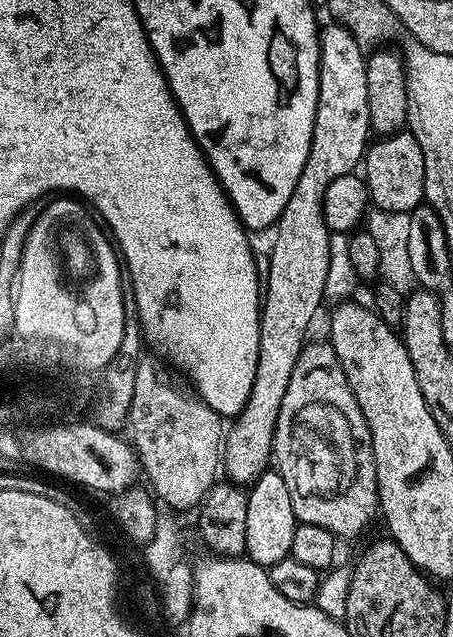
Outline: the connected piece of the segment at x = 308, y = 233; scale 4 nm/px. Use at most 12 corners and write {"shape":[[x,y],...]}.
{"shape":[[318,43],[304,172],[278,217],[250,399],[224,468],[267,469],[280,404],[327,297],[332,180],[372,138],[367,55]]}

